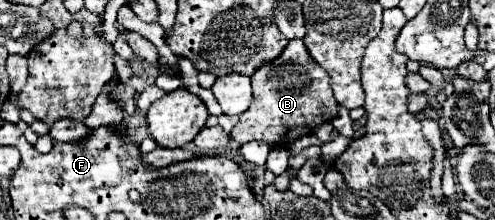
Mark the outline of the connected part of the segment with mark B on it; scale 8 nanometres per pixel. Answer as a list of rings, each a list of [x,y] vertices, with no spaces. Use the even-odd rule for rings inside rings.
[[[299,39],[289,41],[277,59],[255,69],[255,73],[251,75],[251,83],[251,105],[239,117],[239,123],[231,131],[231,139],[235,141],[235,145],[261,139],[267,141],[271,147],[287,147],[297,137],[309,135],[321,123],[331,121],[339,107],[333,97],[327,71],[311,59]]]

